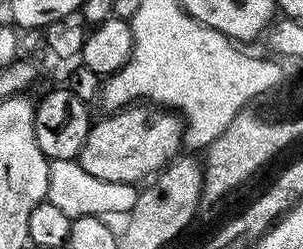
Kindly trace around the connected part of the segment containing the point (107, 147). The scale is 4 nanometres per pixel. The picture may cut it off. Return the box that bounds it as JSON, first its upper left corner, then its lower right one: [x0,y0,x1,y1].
[76,106,184,185]

